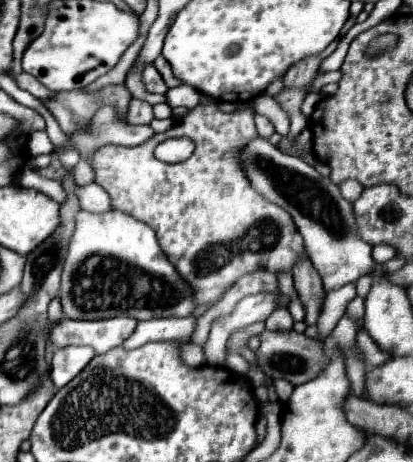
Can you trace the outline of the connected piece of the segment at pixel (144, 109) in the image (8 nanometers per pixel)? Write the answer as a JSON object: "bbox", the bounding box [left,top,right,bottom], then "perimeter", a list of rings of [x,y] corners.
{"bbox":[128,99,154,125],"perimeter":[[[132,99],[130,109],[128,109],[128,123],[130,125],[148,125],[154,119],[152,105],[140,99]]]}

